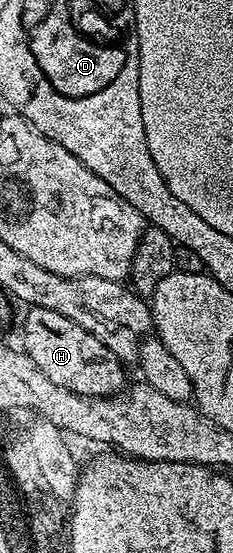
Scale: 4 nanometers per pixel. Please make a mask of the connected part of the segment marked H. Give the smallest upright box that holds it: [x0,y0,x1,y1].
[21,307,125,396]

